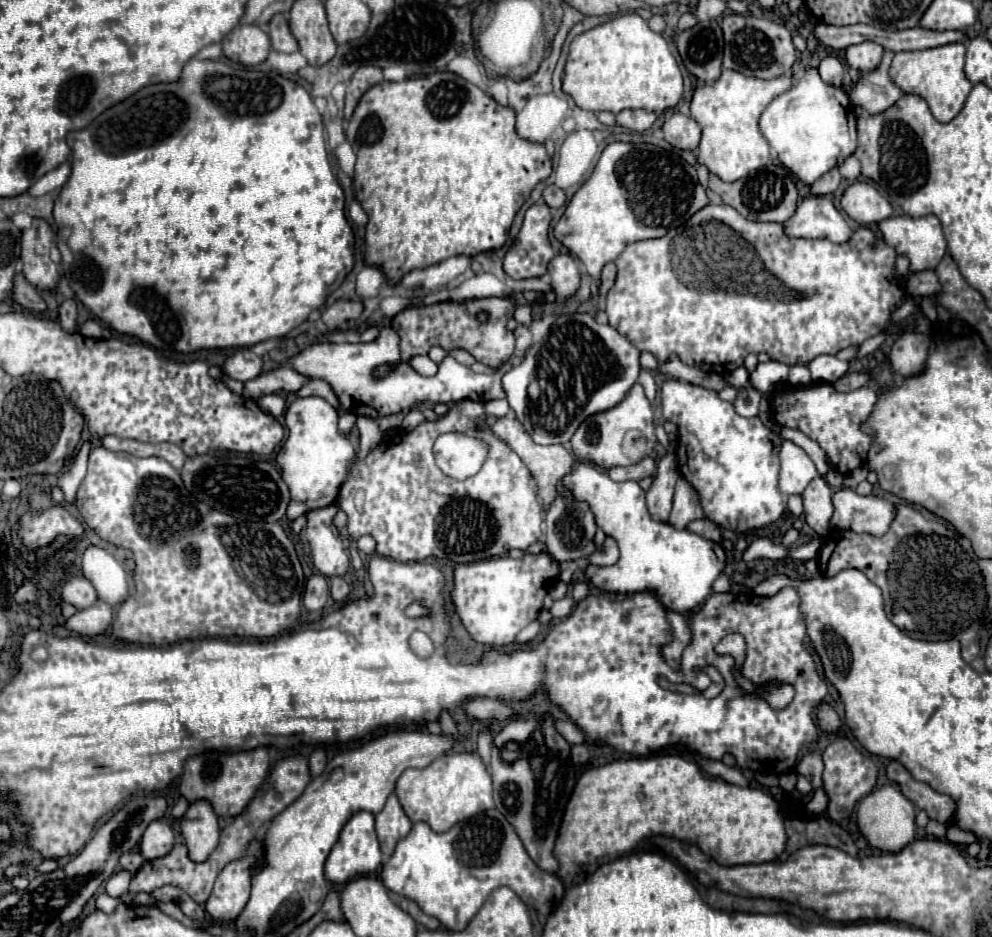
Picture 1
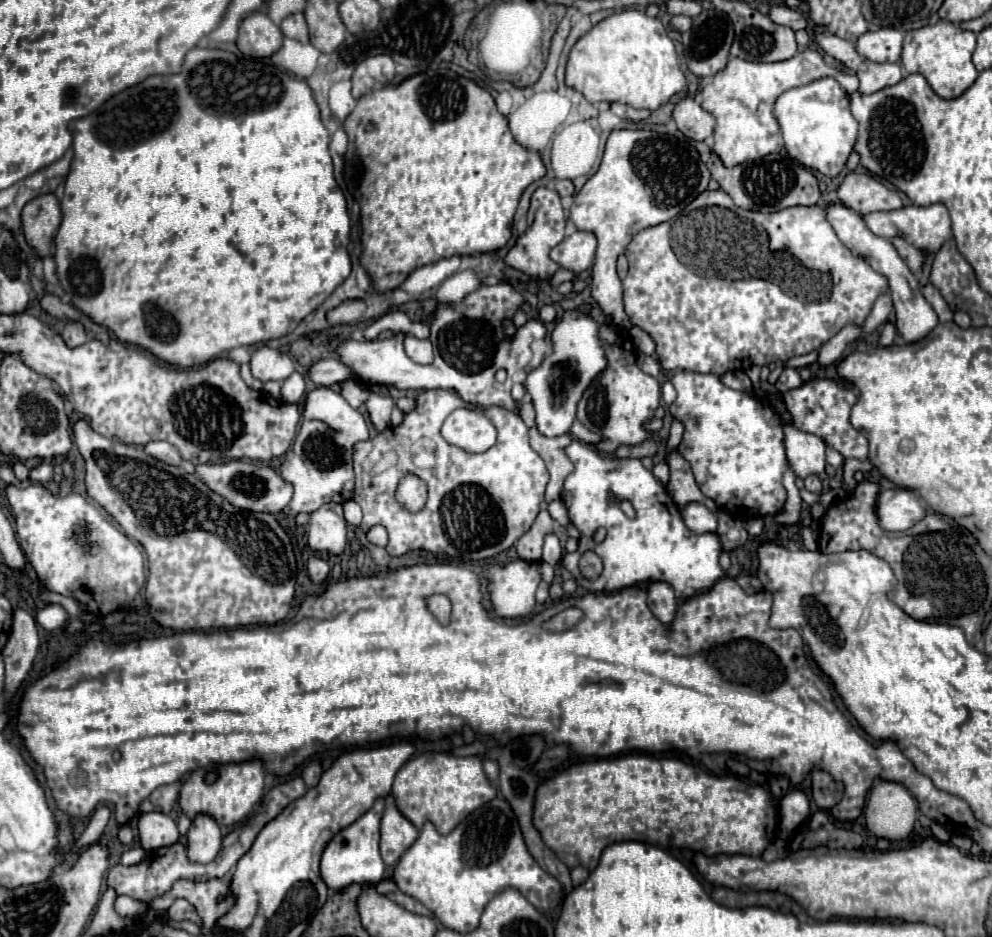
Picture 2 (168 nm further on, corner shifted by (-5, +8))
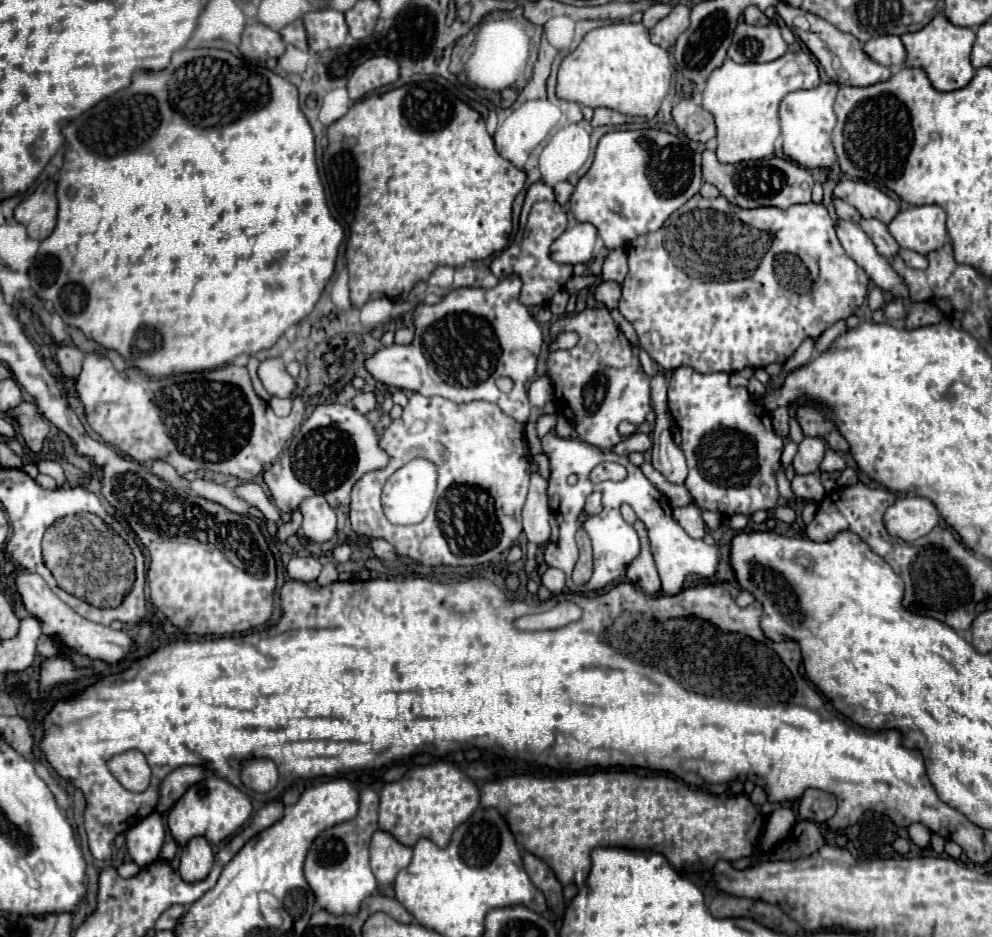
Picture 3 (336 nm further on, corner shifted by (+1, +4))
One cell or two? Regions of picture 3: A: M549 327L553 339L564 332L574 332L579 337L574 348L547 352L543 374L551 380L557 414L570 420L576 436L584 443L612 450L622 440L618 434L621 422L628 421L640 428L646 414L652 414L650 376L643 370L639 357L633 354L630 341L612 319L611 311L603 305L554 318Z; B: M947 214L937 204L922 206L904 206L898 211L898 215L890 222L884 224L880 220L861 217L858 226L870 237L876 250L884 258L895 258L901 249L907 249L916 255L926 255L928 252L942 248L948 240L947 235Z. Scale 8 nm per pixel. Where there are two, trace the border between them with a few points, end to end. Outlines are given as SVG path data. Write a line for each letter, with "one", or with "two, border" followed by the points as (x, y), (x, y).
A: one
B: two, border (887, 224), (889, 233), (901, 248)

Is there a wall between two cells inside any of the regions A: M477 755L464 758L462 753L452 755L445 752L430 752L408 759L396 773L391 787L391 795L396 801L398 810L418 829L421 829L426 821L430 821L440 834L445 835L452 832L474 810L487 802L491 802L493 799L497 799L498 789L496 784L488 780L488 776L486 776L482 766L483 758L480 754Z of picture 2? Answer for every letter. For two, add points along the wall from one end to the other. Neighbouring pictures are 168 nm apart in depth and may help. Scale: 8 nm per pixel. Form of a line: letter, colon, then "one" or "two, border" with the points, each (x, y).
A: one

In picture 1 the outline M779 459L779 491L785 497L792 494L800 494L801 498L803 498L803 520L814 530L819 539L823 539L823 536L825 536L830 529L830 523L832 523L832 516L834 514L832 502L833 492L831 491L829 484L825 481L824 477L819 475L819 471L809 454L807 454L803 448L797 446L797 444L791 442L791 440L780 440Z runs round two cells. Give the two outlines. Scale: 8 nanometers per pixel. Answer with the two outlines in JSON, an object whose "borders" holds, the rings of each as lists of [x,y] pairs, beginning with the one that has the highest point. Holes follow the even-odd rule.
{"borders":[[[[780,440],[779,459],[778,487],[785,497],[801,495],[809,482],[820,476],[809,454],[791,440]]],[[[821,475],[811,480],[800,495],[803,498],[803,520],[814,530],[819,539],[823,539],[832,523],[834,514],[832,495],[829,484]]]]}

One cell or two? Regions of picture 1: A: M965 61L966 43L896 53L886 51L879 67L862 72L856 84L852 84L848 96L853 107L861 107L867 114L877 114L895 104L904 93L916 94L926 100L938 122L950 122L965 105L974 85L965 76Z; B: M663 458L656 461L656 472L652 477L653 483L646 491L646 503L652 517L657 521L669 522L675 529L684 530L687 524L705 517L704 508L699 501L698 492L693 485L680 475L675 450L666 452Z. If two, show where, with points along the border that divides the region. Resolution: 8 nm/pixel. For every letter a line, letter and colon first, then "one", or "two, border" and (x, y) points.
A: two, border (894, 53), (889, 65), (888, 75), (903, 93)
B: two, border (680, 475), (676, 479), (673, 488), (668, 520)

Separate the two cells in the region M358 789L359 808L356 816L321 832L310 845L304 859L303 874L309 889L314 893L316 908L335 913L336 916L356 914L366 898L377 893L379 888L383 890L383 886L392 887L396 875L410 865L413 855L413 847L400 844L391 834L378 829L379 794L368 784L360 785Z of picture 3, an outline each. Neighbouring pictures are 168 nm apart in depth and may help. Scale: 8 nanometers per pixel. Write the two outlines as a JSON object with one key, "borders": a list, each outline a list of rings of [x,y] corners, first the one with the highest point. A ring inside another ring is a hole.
{"borders":[[[[368,784],[358,786],[359,808],[352,820],[327,828],[314,839],[304,859],[303,874],[315,897],[316,908],[336,916],[356,914],[371,895],[379,891],[369,863],[369,844],[378,829],[379,794]]],[[[376,829],[369,844],[369,863],[373,876],[383,890],[392,887],[396,875],[410,865],[413,847],[397,842],[388,832]]]]}

